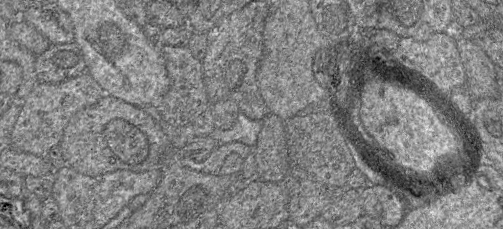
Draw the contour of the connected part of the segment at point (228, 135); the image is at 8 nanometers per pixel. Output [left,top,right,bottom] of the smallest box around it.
[209,111,262,149]

